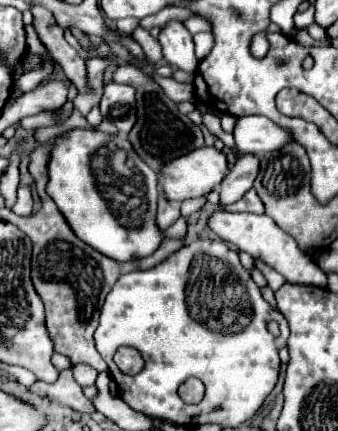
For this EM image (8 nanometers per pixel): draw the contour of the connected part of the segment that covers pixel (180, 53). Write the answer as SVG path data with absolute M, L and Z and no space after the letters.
M171 21L161 29L159 43L163 47L163 59L187 73L195 73L199 59L193 53L193 37L179 21Z

